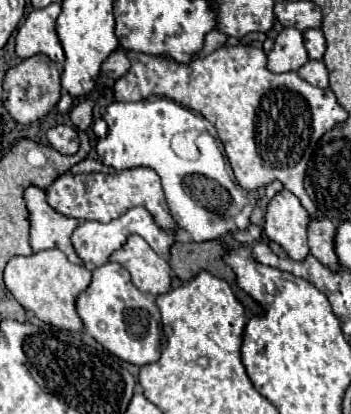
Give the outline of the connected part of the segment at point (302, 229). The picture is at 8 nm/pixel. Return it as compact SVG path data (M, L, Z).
M283 189L269 199L263 229L271 241L279 243L287 251L291 259L303 261L303 257L309 253L307 217L309 213L301 207L299 199Z

